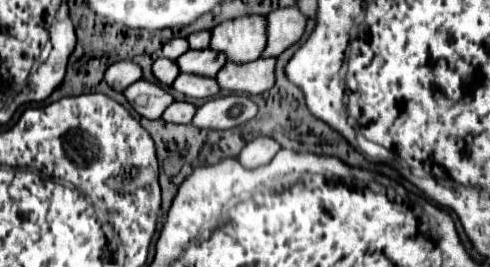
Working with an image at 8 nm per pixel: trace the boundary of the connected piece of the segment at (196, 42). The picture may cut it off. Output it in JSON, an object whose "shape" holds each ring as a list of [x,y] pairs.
{"shape":[[[199,31],[199,33],[191,33],[187,37],[189,41],[189,49],[207,49],[209,47],[209,41],[211,41],[211,33],[209,31]]]}

